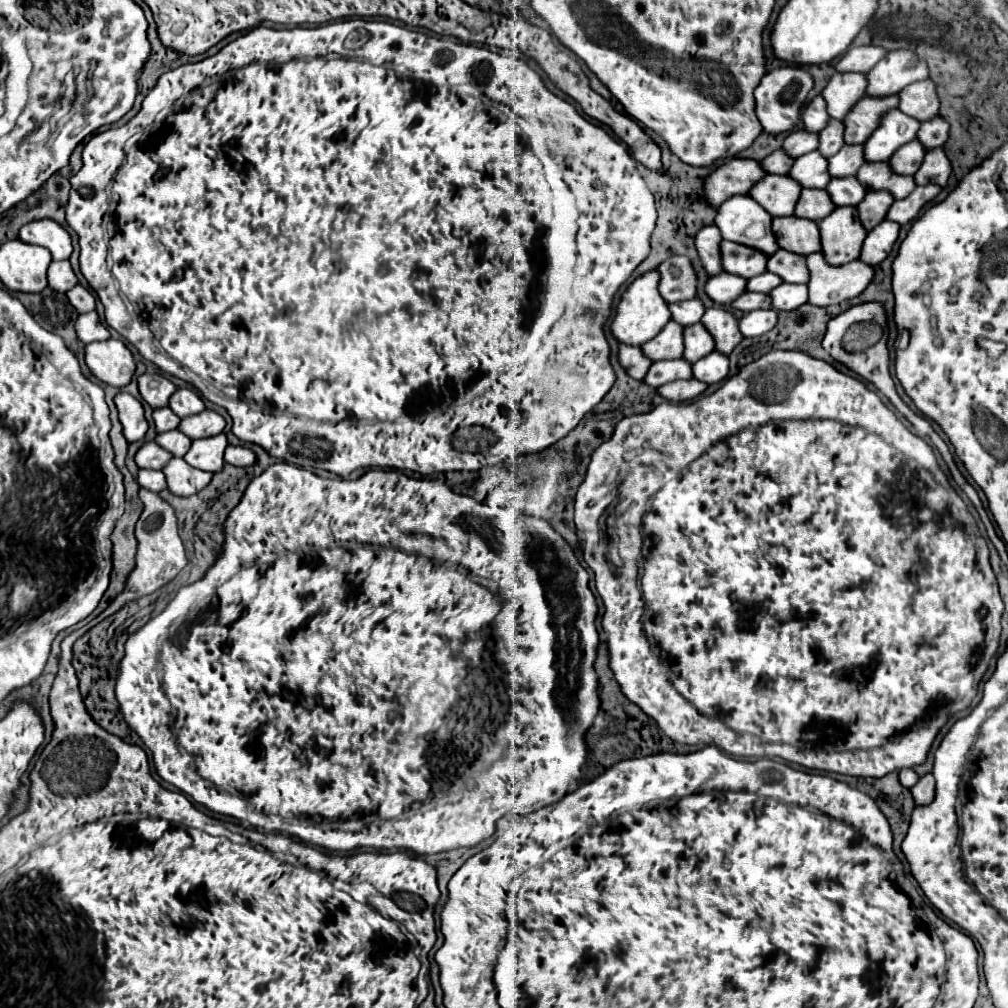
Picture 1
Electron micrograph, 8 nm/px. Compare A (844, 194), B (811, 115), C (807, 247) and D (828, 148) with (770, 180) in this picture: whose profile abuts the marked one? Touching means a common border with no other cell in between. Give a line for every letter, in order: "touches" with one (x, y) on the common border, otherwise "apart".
A: apart
B: apart
C: touches (783, 216)
D: apart

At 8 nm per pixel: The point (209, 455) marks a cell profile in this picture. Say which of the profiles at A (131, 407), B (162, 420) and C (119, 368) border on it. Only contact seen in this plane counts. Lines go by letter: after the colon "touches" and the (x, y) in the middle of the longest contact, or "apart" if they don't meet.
A: apart
B: apart
C: apart

